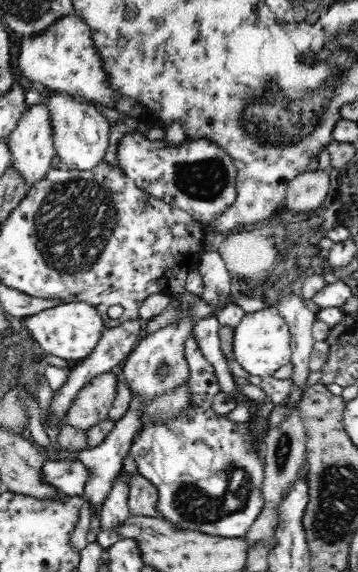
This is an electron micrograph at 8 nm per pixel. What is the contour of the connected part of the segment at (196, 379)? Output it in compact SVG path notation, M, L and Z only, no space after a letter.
M193 331L184 342L185 359L189 364L192 408L188 414L170 424L150 424L136 433L131 444L132 457L139 466L139 474L154 484L159 492L158 511L162 518L178 529L194 530L207 535L224 538L245 538L252 524L264 510L262 483L264 464L253 446L246 424L233 424L214 412L212 402L220 387L214 375L214 367L202 356Z

